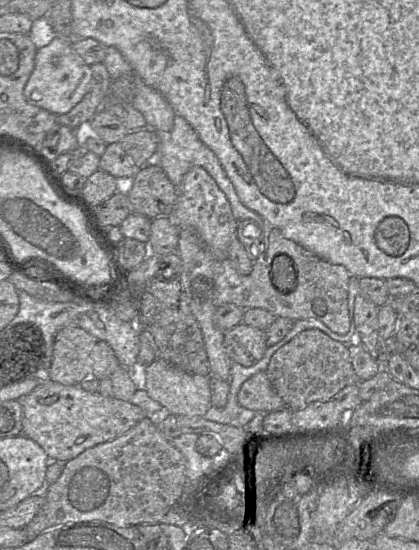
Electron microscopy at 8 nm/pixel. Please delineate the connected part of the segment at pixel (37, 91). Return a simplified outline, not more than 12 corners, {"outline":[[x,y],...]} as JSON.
{"outline":[[56,36],[37,50],[23,94],[62,115],[83,99],[91,67]]}

